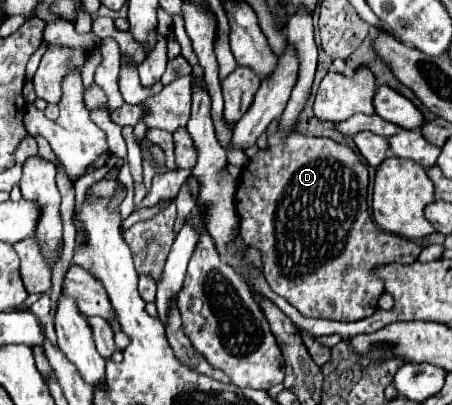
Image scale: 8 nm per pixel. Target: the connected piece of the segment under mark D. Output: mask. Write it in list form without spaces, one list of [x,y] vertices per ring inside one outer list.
[[[278,130],[274,136],[268,136],[268,148],[258,150],[258,154],[244,164],[236,190],[242,240],[262,252],[268,286],[308,318],[354,322],[374,314],[378,298],[384,292],[384,282],[374,278],[372,270],[392,262],[412,264],[422,252],[416,242],[398,234],[388,234],[388,240],[378,242],[380,230],[368,214],[366,188],[368,168],[348,146],[330,138],[314,138],[298,132],[280,134]]]

